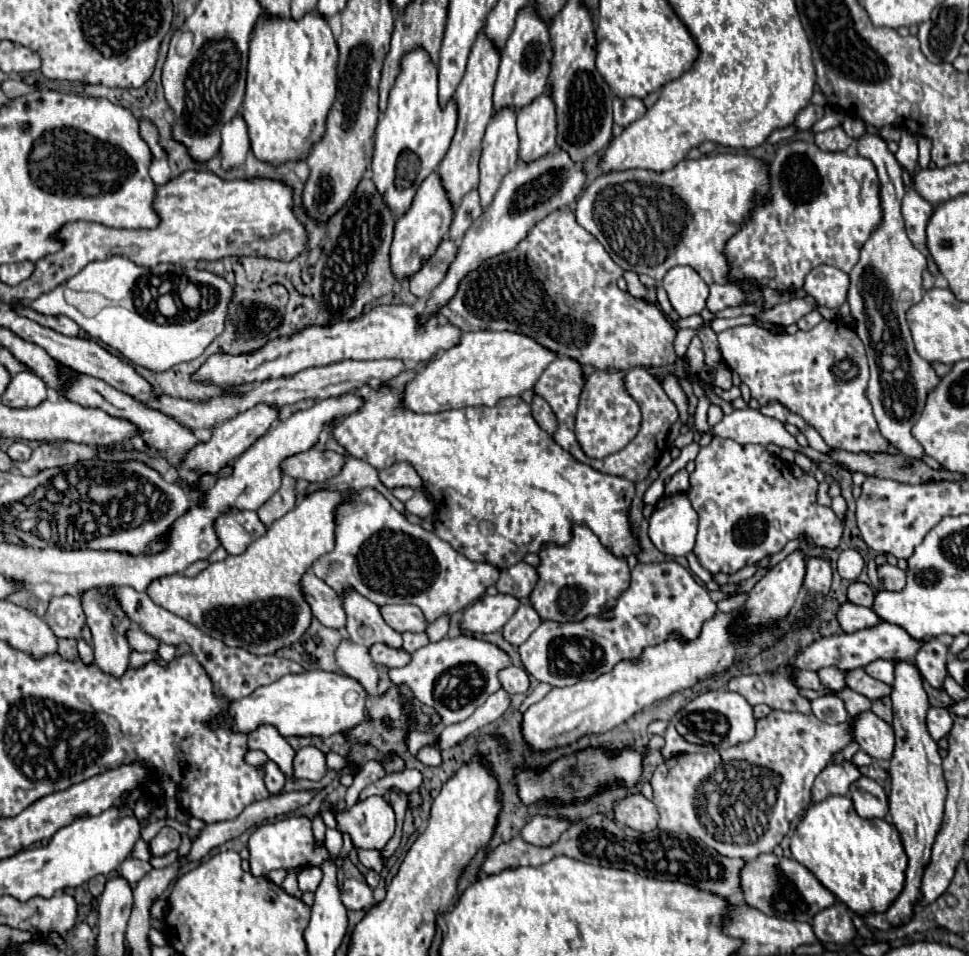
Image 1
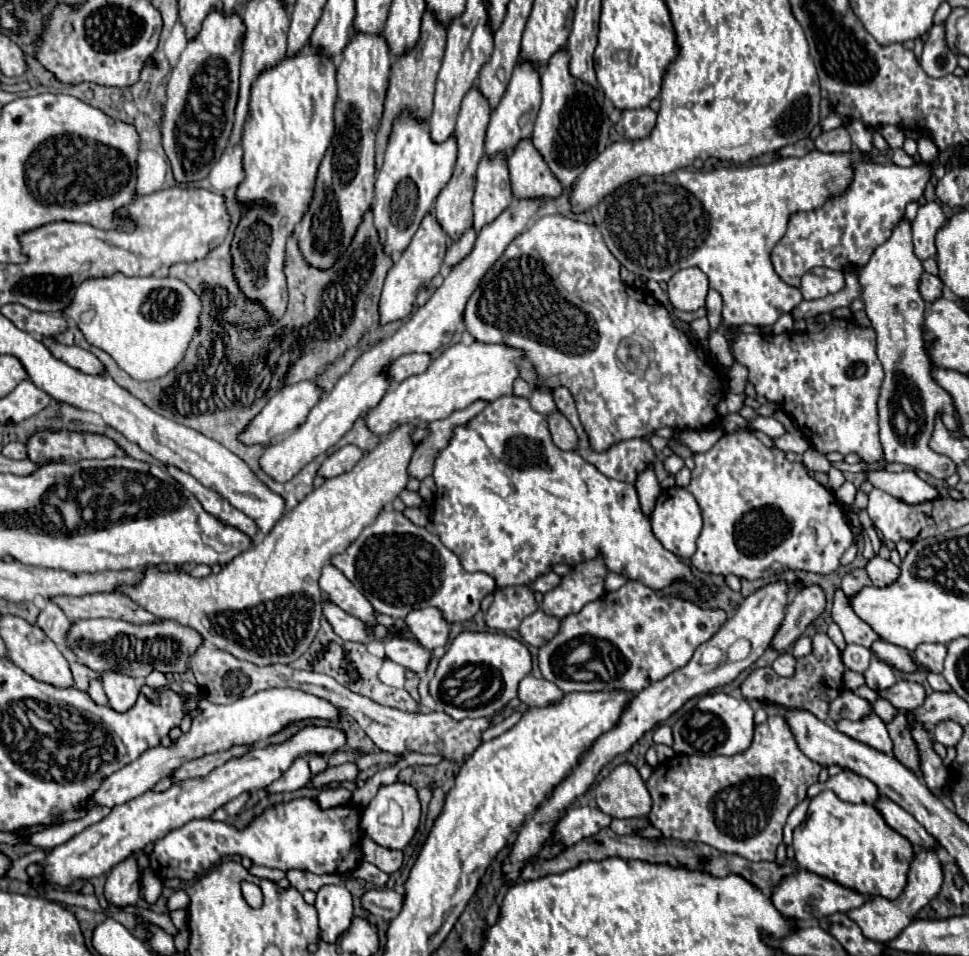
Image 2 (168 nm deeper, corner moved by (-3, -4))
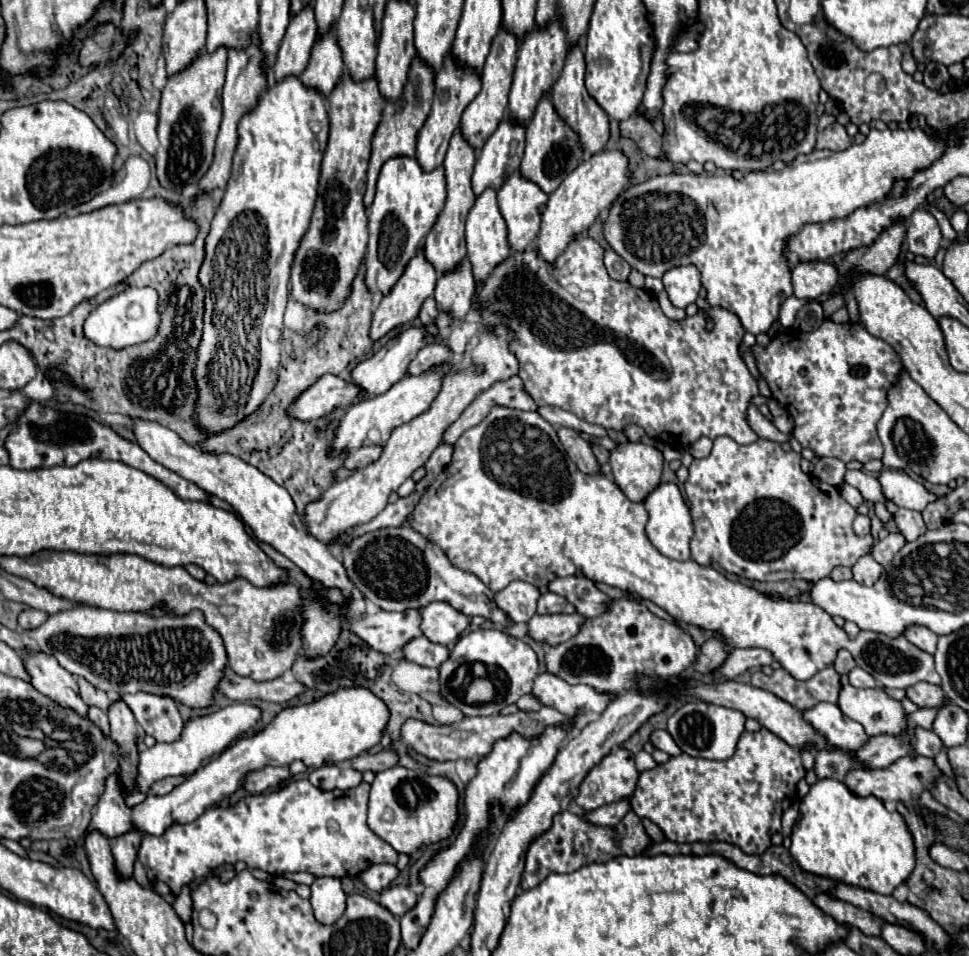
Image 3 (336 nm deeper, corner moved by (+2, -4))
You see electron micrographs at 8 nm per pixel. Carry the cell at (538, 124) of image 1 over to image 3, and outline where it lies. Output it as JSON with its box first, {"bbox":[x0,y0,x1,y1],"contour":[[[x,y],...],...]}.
{"bbox":[497,172,547,252],"contour":[[[515,172],[515,174],[511,174],[507,178],[507,182],[497,192],[497,202],[499,202],[501,216],[503,216],[505,224],[507,224],[509,248],[515,250],[515,252],[523,252],[525,248],[531,248],[535,238],[537,238],[539,226],[541,226],[541,212],[543,212],[543,208],[547,204],[547,194],[541,192],[537,184],[525,180],[519,172]]]}

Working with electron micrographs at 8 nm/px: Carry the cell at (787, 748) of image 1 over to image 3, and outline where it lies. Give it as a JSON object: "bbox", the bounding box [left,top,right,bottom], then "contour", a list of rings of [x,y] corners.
{"bbox":[631,728,805,854],"contour":[[[761,728],[759,732],[743,732],[735,754],[727,760],[715,762],[681,754],[653,770],[641,772],[637,788],[631,796],[631,808],[639,818],[655,822],[667,840],[673,842],[727,842],[739,846],[747,854],[763,854],[771,846],[771,836],[781,830],[781,814],[797,794],[797,782],[805,776],[799,752],[789,748],[779,736]]]}

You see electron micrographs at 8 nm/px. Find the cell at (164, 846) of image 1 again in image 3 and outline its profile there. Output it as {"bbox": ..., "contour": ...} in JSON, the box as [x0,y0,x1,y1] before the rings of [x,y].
{"bbox":[137,780,399,896],"contour":[[[297,780],[297,782],[289,782],[287,786],[281,786],[281,788],[273,790],[273,792],[269,792],[269,794],[267,794],[267,792],[265,792],[265,794],[257,794],[257,796],[251,796],[251,794],[249,794],[249,796],[241,798],[235,806],[211,806],[211,808],[207,808],[197,820],[193,820],[193,822],[189,822],[189,824],[173,824],[173,826],[169,826],[161,836],[143,836],[141,846],[139,846],[139,850],[137,850],[137,860],[145,866],[147,878],[149,878],[151,884],[155,884],[155,882],[161,880],[161,882],[169,884],[169,888],[171,888],[171,892],[173,892],[175,896],[181,892],[181,886],[183,886],[183,884],[189,884],[189,882],[193,882],[193,880],[203,880],[203,878],[207,878],[207,874],[211,876],[217,866],[221,866],[221,864],[235,864],[235,862],[239,862],[239,860],[247,862],[247,868],[249,868],[249,870],[261,868],[261,870],[265,870],[265,872],[271,874],[271,876],[283,876],[283,874],[287,874],[287,872],[309,872],[309,874],[313,874],[313,876],[333,876],[333,878],[357,876],[359,868],[361,868],[361,872],[363,872],[363,870],[367,870],[371,864],[381,864],[381,862],[395,864],[395,862],[397,862],[397,856],[399,856],[385,840],[381,840],[377,834],[373,834],[373,832],[369,830],[369,826],[367,826],[367,798],[369,798],[369,788],[371,788],[371,786],[369,786],[367,782],[361,782],[357,788],[351,788],[351,790],[339,790],[339,788],[335,788],[333,792],[321,792],[321,788],[309,784],[309,780]]]}

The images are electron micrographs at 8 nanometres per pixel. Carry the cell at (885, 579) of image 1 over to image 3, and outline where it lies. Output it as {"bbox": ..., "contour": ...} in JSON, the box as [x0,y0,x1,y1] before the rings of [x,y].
{"bbox":[853,554,883,586],"contour":[[[867,554],[861,560],[857,560],[857,564],[853,566],[853,580],[863,586],[873,586],[879,580],[881,572],[883,572],[883,566],[875,562],[871,554]]]}

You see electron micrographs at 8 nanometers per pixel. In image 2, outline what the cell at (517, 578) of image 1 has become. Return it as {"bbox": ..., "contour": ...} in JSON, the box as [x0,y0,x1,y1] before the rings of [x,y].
{"bbox":[530,572,560,594],"contour":[[[546,572],[546,574],[538,576],[538,578],[530,584],[530,590],[532,590],[532,592],[542,592],[542,594],[544,594],[544,592],[556,588],[558,582],[560,582],[560,576],[558,576],[558,574],[554,574],[554,572]]]}

